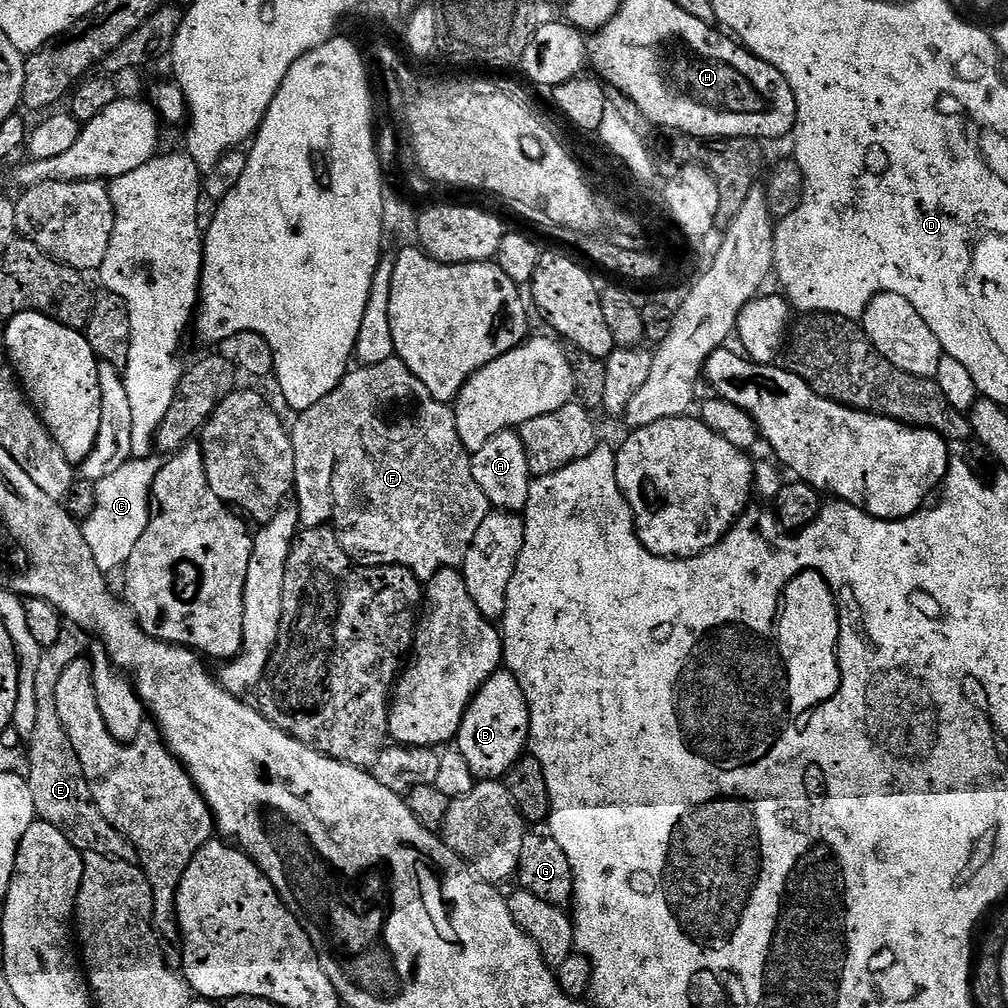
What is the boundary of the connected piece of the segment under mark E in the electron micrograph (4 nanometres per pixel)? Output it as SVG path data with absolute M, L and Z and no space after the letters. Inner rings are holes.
M65 634L54 642L54 646L44 649L42 662L38 662L38 679L35 691L38 693L38 723L34 725L32 739L27 741L28 772L26 779L30 786L30 794L34 794L34 806L39 819L58 826L70 838L70 842L81 853L97 852L103 856L113 856L122 862L137 863L136 848L127 836L123 836L117 828L110 826L92 800L92 791L88 779L84 777L82 762L78 762L78 754L74 754L74 746L62 726L62 718L58 718L58 702L56 691L58 681L62 678L62 670L70 666L70 662L81 659L80 644L71 634Z

